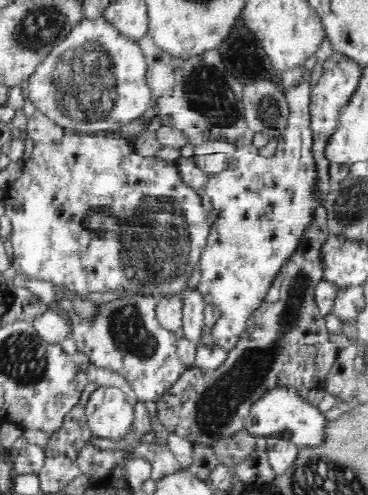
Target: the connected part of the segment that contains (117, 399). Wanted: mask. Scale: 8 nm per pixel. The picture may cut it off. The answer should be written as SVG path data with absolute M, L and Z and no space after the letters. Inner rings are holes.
M97 387L90 395L88 403L85 407L86 420L89 429L95 437L102 439L120 439L124 435L128 435L128 431L132 429L132 421L134 421L134 406L128 403L127 396L122 389L116 387Z

